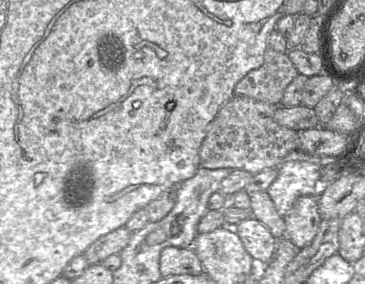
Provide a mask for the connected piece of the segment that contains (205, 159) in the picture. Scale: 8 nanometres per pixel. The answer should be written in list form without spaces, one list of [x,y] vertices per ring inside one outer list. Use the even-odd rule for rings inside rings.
[[[243,96],[231,97],[215,114],[200,146],[200,167],[206,169],[231,168],[258,174],[267,168],[277,168],[290,152],[298,150],[299,133],[280,125],[274,119],[277,106]]]

